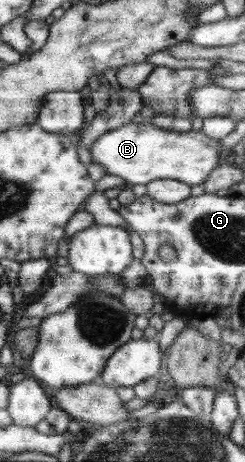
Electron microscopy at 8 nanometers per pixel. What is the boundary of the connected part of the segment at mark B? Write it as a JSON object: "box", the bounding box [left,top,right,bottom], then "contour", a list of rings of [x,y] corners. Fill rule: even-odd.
{"box":[88,122,220,187],"contour":[[[151,122],[128,123],[122,128],[106,132],[98,137],[88,150],[92,164],[100,164],[106,174],[125,180],[128,187],[160,179],[176,179],[190,186],[202,184],[206,177],[219,166],[220,140],[206,136],[202,130],[174,132],[156,128]]]}

